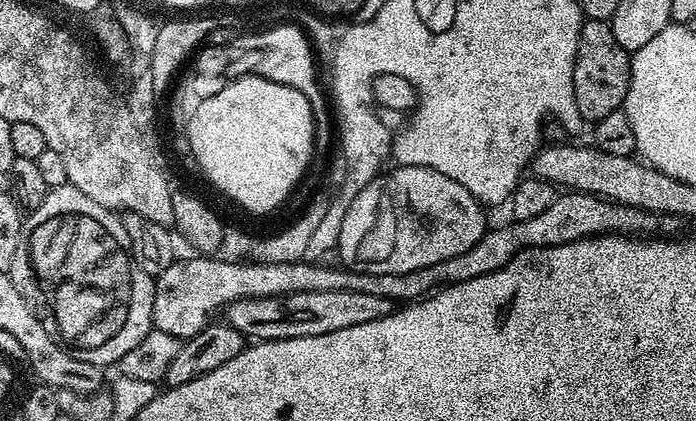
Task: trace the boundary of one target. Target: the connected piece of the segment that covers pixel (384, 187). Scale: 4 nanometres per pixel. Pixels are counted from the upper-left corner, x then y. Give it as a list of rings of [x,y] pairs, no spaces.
[[[416,165],[393,167],[393,172],[385,171],[376,175],[353,201],[342,222],[338,255],[354,272],[370,274],[406,274],[414,270],[422,270],[426,266],[434,266],[438,262],[446,262],[446,258],[454,258],[454,254],[462,254],[482,238],[486,230],[484,224],[485,209],[458,182],[446,178],[438,170]]]

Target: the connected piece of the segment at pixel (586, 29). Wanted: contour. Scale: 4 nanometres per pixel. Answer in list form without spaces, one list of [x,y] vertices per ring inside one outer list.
[[[585,19],[580,25],[580,37],[578,38],[578,54],[574,62],[574,102],[578,102],[578,114],[581,121],[595,122],[606,118],[606,114],[621,111],[624,99],[630,86],[632,77],[632,62],[630,53],[618,42],[614,42],[612,25],[606,20]]]

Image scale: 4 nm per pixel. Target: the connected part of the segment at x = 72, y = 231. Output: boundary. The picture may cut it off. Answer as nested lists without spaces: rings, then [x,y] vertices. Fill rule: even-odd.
[[[73,184],[49,188],[42,206],[31,209],[24,221],[10,275],[45,326],[51,325],[52,316],[56,316],[54,332],[58,343],[74,358],[82,358],[82,362],[119,365],[120,359],[130,354],[130,350],[134,350],[134,346],[138,346],[138,342],[142,342],[153,329],[156,282],[132,257],[123,219],[113,209],[94,202],[94,198],[86,198],[86,194]]]

